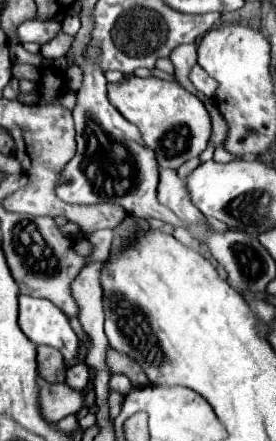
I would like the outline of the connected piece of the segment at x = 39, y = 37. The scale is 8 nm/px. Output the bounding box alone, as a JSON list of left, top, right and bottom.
[17,19,61,45]

